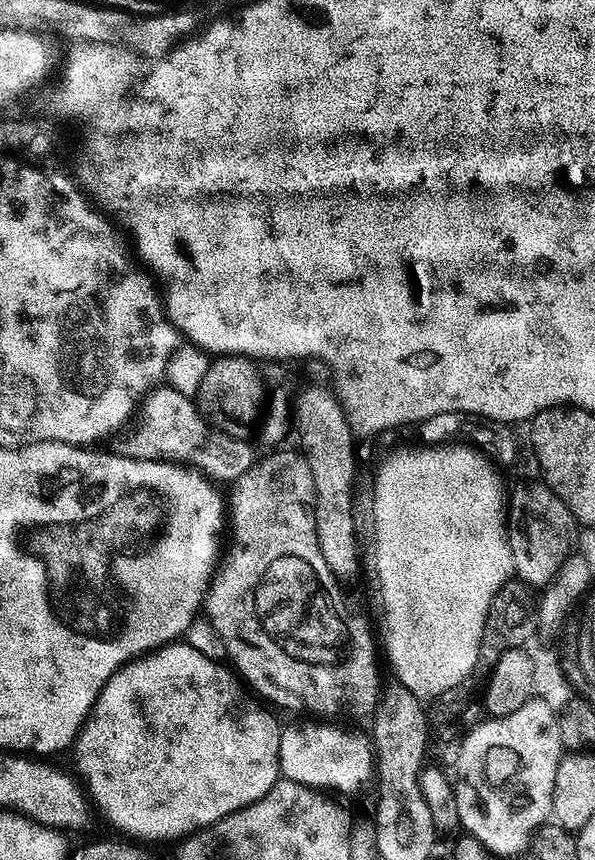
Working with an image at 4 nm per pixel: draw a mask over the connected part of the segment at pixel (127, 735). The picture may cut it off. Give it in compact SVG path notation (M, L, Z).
M184 642L162 644L135 659L129 660L127 664L123 664L102 686L96 699L95 708L81 725L74 741L77 772L75 775L82 781L91 807L93 809L96 807L104 815L104 820L110 827L120 831L117 833L136 842L152 842L148 840L179 842L185 836L192 835L193 832L199 832L217 824L222 818L226 818L239 808L244 808L246 805L254 803L255 800L262 799L282 776L279 766L281 722L272 720L271 714L263 712L260 708L247 708L246 705L240 704L241 685L231 667L225 666L221 661L213 660L207 651L199 652L192 644L180 643Z

